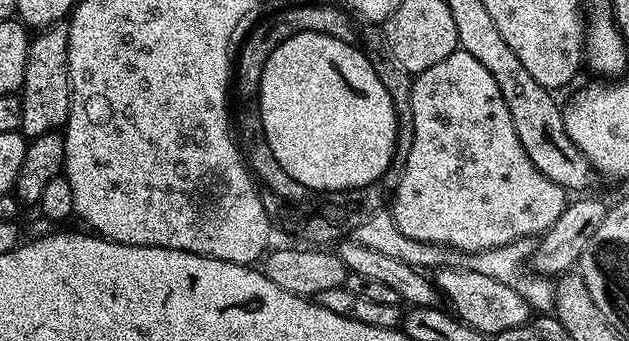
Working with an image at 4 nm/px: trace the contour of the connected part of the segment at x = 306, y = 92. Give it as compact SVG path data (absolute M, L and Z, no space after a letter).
M301 31L297 35L287 37L269 55L269 60L264 69L259 73L261 97L261 110L259 116L262 119L263 129L266 131L267 144L271 145L271 150L276 161L297 181L308 188L310 192L325 191L350 191L352 187L369 187L375 183L375 176L381 175L381 167L386 167L389 163L389 151L393 151L393 107L390 107L390 93L383 86L383 81L379 81L379 73L375 73L373 63L360 46L353 43L344 43L330 35L324 35L318 31Z

